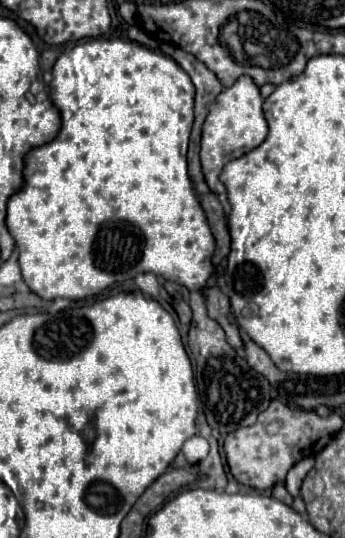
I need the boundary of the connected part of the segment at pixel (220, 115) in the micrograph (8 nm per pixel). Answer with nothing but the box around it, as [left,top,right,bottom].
[200,76,268,196]

